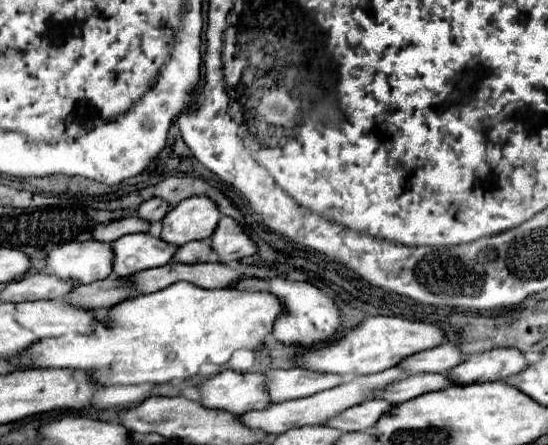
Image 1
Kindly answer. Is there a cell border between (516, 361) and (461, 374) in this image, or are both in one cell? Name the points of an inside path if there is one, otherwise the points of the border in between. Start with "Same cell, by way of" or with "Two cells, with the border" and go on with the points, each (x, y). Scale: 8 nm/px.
Same cell, by way of (509, 356)

